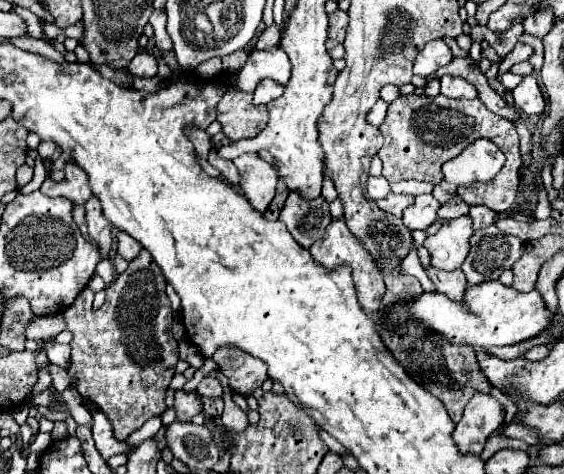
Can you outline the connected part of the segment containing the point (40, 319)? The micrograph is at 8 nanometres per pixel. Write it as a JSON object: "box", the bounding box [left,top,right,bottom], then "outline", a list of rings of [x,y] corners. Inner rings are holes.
{"box":[25,314,65,342],"outline":[[[57,314],[57,316],[33,316],[29,326],[25,328],[25,334],[27,334],[27,338],[39,342],[47,336],[59,334],[61,330],[65,330],[65,322],[63,322],[61,314]]]}

